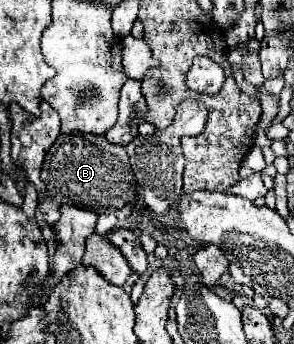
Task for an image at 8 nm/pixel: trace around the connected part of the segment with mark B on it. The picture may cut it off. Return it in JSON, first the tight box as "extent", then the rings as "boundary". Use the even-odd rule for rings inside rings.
{"extent":[39,133,139,225],"boundary":[[[61,133],[53,147],[47,151],[43,165],[41,165],[41,181],[45,183],[45,195],[39,197],[39,211],[43,219],[49,225],[55,225],[59,219],[59,207],[69,205],[69,207],[83,207],[85,211],[91,211],[95,215],[103,213],[115,213],[119,221],[125,221],[137,201],[139,201],[139,183],[131,171],[129,155],[123,145],[113,145],[109,143],[103,135],[93,135],[93,133]]]}

